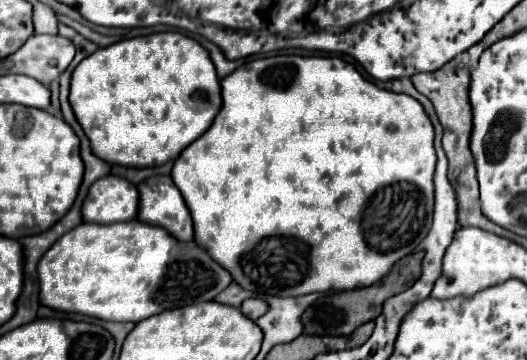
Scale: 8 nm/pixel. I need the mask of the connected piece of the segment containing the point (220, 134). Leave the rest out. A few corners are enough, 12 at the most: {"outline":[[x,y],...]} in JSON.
{"outline":[[270,56],[174,162],[244,290],[366,288],[432,224],[434,128]]}

